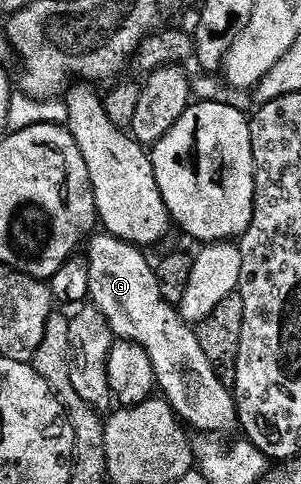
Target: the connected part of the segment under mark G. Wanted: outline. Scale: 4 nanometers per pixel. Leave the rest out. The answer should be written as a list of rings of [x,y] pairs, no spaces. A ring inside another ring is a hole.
[[[94,236],[88,242],[87,262],[90,273],[88,300],[107,319],[114,338],[134,341],[147,351],[157,376],[157,389],[173,412],[186,426],[194,425],[201,435],[221,435],[238,428],[237,403],[230,386],[203,355],[197,330],[182,320],[180,312],[163,299],[157,282],[157,270],[142,250],[118,237]],[[97,237],[97,238],[96,238]],[[94,240],[94,241],[93,241]],[[93,241],[93,242],[92,242]]]

